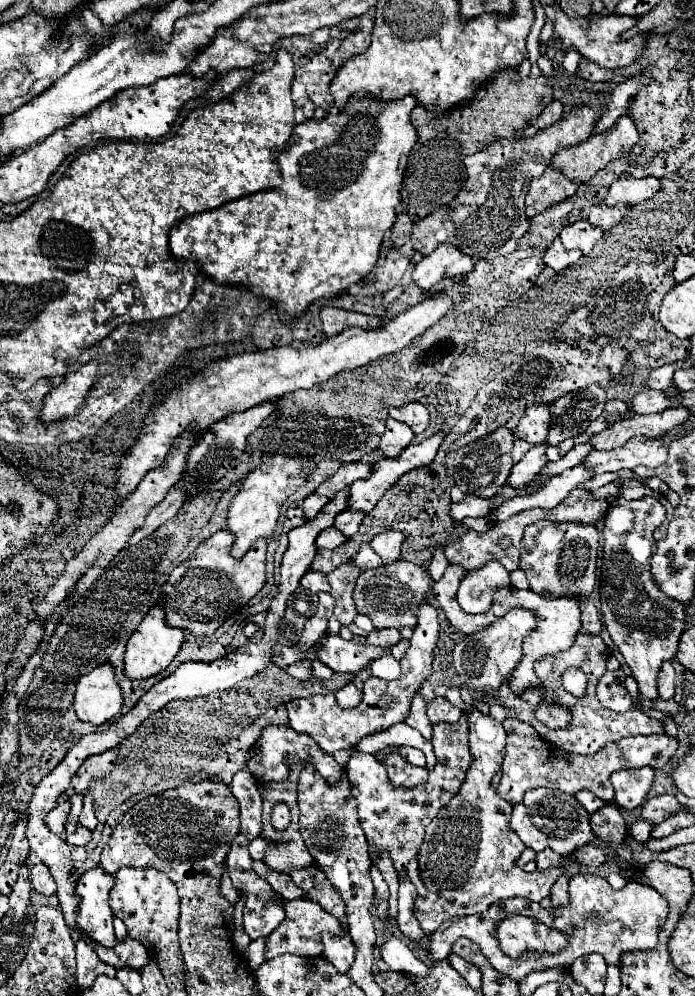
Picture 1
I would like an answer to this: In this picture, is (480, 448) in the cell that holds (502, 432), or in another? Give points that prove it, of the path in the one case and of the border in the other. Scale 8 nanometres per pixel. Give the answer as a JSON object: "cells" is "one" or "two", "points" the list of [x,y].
{"cells":"one","points":[[491,439]]}

